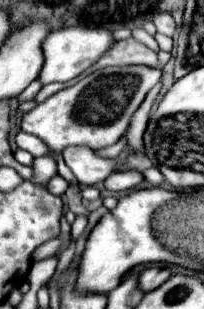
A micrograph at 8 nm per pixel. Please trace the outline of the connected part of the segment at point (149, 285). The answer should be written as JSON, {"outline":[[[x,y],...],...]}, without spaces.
{"outline":[[[146,268],[142,274],[140,274],[140,288],[144,292],[150,292],[158,286],[162,286],[168,278],[172,276],[172,270],[170,268]]]}

